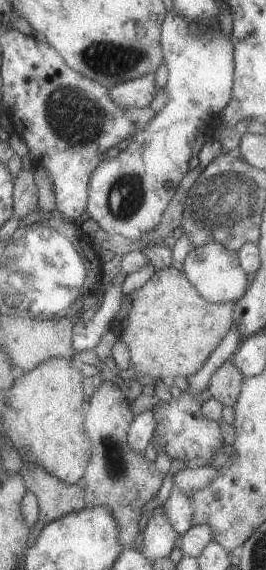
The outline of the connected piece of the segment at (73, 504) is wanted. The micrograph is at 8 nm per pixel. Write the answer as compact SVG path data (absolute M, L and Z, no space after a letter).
M30 460L22 461L23 464L19 468L18 475L23 479L23 484L27 490L33 492L37 497L37 506L39 507L40 523L46 525L67 513L72 513L82 509L86 506L85 493L76 484L65 484L62 480L58 480L57 477L51 476L46 472L41 465L35 464Z

